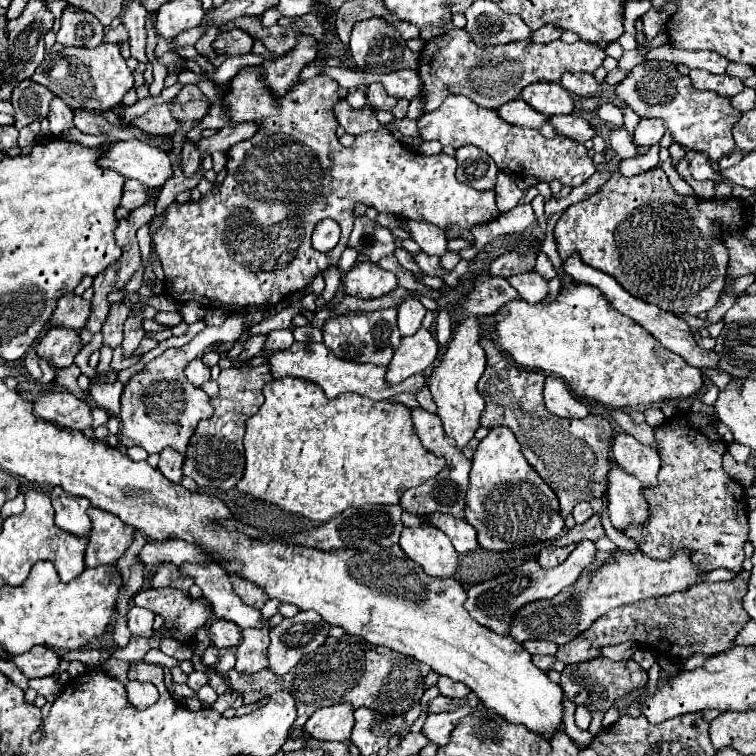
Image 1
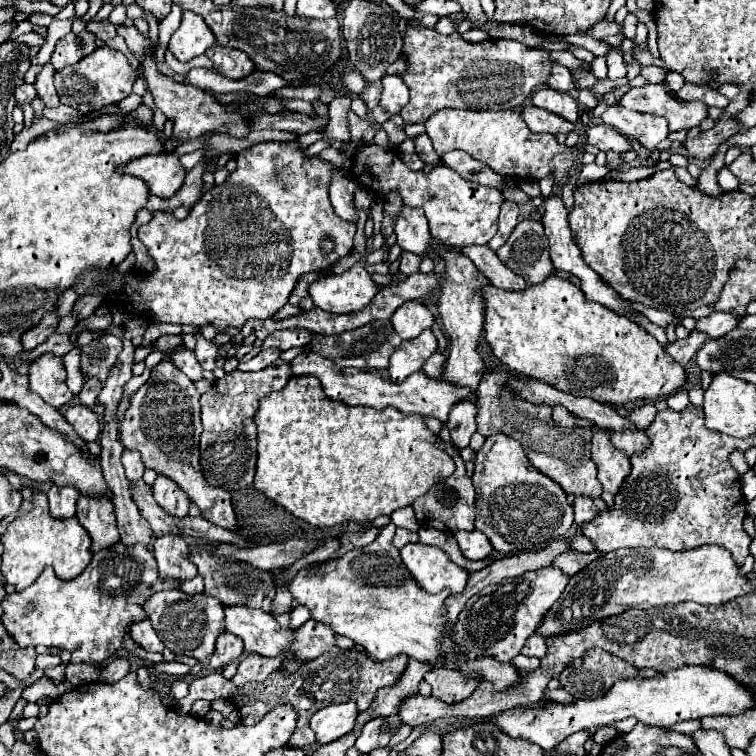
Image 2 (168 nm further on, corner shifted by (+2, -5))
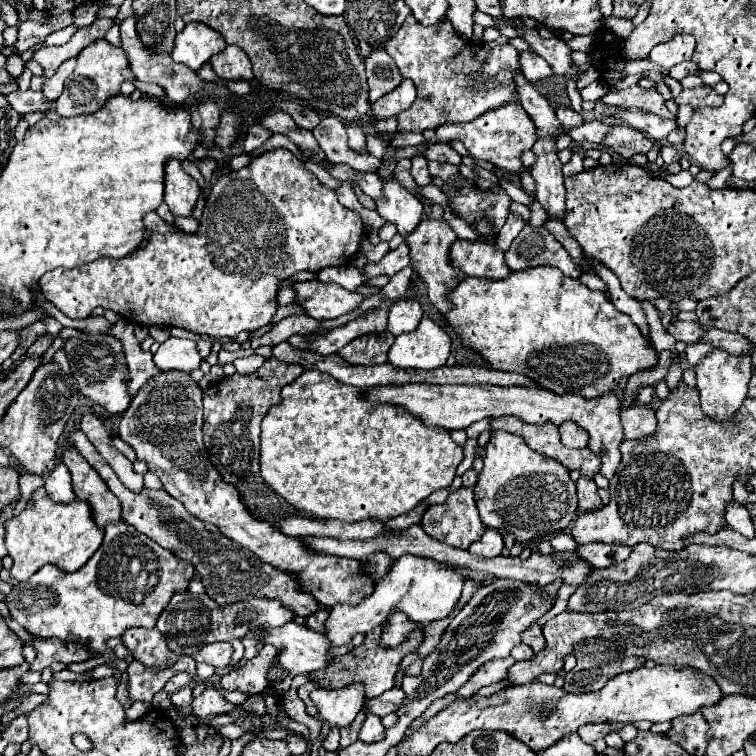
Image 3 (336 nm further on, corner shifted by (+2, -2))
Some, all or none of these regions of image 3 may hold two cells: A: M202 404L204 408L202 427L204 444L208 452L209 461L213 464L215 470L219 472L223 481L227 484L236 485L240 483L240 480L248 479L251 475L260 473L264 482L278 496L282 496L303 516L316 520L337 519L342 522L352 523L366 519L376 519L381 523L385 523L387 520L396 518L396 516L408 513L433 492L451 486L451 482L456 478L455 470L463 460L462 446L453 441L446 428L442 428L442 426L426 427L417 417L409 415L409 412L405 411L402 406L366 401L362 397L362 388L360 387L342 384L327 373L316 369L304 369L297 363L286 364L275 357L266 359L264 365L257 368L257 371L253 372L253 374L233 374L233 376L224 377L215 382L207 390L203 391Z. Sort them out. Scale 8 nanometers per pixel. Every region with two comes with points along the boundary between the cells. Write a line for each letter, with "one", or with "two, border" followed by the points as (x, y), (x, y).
A: two, border (304, 369), (279, 392), (279, 399), (266, 410), (260, 421), (260, 472)

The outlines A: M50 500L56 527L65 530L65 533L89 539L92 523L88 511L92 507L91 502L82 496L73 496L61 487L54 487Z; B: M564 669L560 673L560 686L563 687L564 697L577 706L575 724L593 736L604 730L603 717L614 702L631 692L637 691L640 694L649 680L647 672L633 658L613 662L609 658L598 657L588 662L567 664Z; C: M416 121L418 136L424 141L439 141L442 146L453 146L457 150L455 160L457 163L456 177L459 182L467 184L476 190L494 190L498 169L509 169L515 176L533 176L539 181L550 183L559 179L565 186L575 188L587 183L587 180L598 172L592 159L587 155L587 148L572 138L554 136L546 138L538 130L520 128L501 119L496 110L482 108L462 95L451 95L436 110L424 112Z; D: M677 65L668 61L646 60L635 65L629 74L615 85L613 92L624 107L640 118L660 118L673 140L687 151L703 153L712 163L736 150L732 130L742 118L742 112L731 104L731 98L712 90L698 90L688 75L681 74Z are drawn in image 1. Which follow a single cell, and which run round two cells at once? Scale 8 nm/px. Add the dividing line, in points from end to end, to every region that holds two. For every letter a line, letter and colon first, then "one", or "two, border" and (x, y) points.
A: one
B: two, border (577, 706), (582, 705), (590, 713), (591, 720), (588, 729)
C: two, border (456, 149), (462, 145), (474, 144), (481, 148), (498, 168)
D: one

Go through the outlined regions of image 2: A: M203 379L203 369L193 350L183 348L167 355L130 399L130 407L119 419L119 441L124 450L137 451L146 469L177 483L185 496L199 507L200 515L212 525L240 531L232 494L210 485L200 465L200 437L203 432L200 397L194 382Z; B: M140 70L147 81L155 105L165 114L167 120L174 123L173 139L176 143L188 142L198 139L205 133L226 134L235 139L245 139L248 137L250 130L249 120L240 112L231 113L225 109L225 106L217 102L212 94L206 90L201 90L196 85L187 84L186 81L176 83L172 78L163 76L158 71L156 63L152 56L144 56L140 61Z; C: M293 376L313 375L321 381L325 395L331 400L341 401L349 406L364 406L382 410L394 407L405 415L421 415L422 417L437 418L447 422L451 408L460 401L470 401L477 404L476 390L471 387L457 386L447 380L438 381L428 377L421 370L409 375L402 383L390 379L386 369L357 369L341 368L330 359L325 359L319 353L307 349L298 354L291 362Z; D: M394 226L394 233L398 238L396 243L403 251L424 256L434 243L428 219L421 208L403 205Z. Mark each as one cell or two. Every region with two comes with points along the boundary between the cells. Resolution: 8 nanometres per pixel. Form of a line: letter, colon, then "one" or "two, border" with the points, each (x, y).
A: two, border (165, 360), (170, 361), (193, 382)
B: one
C: one
D: one

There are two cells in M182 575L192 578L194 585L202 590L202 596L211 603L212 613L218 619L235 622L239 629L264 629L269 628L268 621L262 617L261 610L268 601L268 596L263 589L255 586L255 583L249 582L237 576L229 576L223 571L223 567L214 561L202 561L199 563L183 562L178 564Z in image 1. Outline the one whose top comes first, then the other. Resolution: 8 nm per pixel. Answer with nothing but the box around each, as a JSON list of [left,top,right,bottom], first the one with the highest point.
[[178,561,269,629],[230,576,268,611]]

